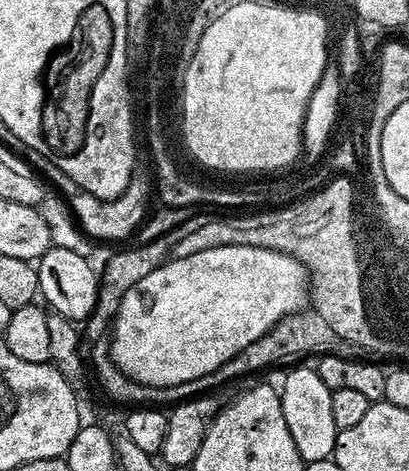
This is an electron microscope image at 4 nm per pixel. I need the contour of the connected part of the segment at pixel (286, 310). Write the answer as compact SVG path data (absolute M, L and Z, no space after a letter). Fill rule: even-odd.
M221 245L213 247L211 250L197 251L186 257L174 256L151 271L149 275L135 283L127 295L119 303L117 317L112 322L111 340L113 361L117 364L119 371L125 376L129 376L133 381L141 385L149 385L152 389L175 387L176 384L191 383L192 380L199 379L200 376L210 375L219 370L219 367L235 358L251 343L255 343L267 331L271 331L277 323L290 316L304 310L310 304L310 281L309 273L301 261L295 260L291 255L280 253L274 249L264 249L263 247L251 247L250 245Z

